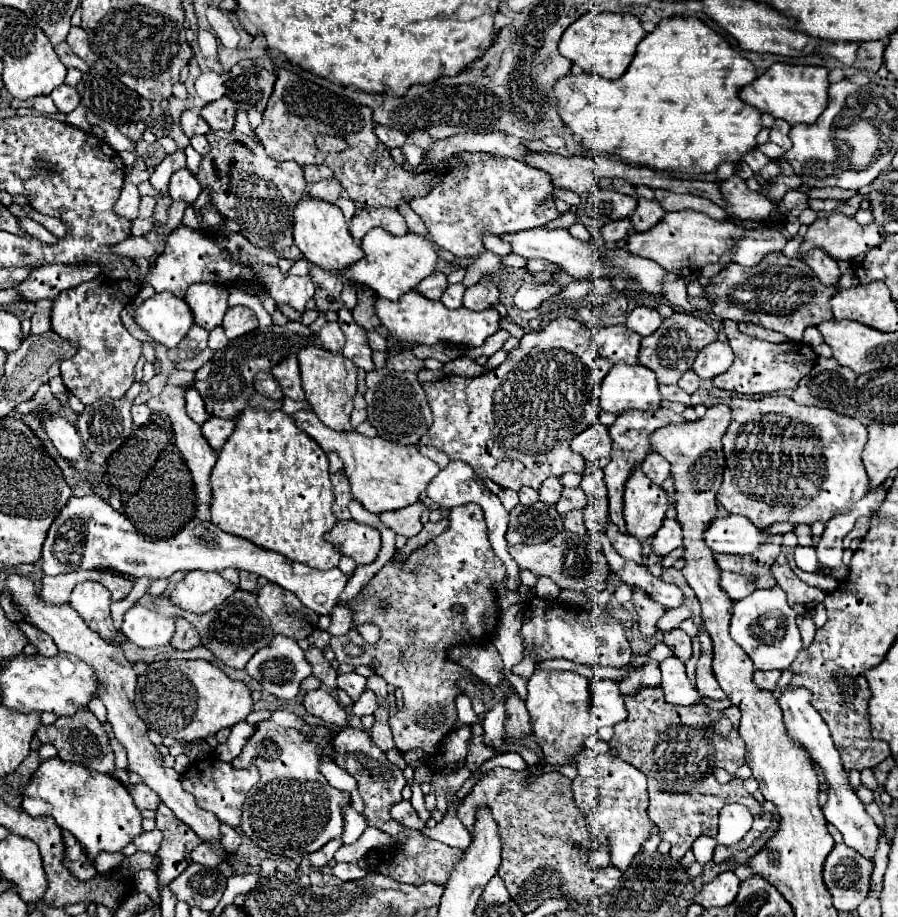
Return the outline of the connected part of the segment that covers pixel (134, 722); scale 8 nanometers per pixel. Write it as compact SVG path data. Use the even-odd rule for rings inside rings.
M10 574L6 582L8 582L8 588L12 592L14 602L22 604L22 608L28 612L28 622L32 622L36 628L40 628L48 636L52 636L52 640L56 642L60 652L72 654L72 656L88 662L94 668L96 676L100 676L100 680L104 680L104 696L100 696L100 700L108 708L108 722L112 724L112 730L114 730L116 738L120 740L120 744L128 752L128 768L132 772L136 772L142 778L144 784L148 784L154 792L158 792L162 802L176 814L176 818L182 820L190 830L194 830L196 836L202 842L208 842L214 852L222 854L220 820L216 820L216 816L212 816L212 812L206 812L206 810L198 808L196 800L192 800L192 794L184 792L178 772L172 770L172 768L166 768L162 764L162 754L158 752L158 748L148 738L148 726L136 714L134 690L136 690L136 678L138 676L134 672L134 666L126 660L124 650L118 644L104 640L98 632L92 632L84 624L84 620L78 616L78 612L72 610L70 604L52 606L52 604L40 602L38 600L38 592L34 590L34 584L30 582L30 578L18 576L18 574Z

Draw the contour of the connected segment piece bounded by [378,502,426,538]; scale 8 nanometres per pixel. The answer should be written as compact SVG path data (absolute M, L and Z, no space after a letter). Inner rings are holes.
M416 502L412 506L400 508L396 512L382 512L378 516L380 516L382 524L388 526L390 530L394 530L396 534L412 538L412 536L416 536L422 530L420 516L422 516L424 510L426 510L426 506L422 502Z

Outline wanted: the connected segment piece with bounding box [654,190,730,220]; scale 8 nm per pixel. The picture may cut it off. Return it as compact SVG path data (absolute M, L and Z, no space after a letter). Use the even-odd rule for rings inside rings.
M654 190L654 192L656 192L656 200L660 204L664 204L664 208L668 212L672 212L672 210L696 210L696 212L704 212L710 218L716 218L716 220L730 218L720 206L712 204L706 198L692 196L692 194L674 194L674 192L668 192L668 190Z

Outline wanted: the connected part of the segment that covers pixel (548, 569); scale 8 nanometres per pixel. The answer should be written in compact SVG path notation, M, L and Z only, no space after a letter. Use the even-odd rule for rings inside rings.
M568 530L556 534L552 540L544 544L516 544L510 546L510 556L518 562L520 568L526 568L534 572L536 576L548 576L554 580L560 588L570 588L570 590L588 590L590 586L604 582L608 576L608 562L604 560L604 554L600 552L600 544L592 540L588 534L572 534Z

